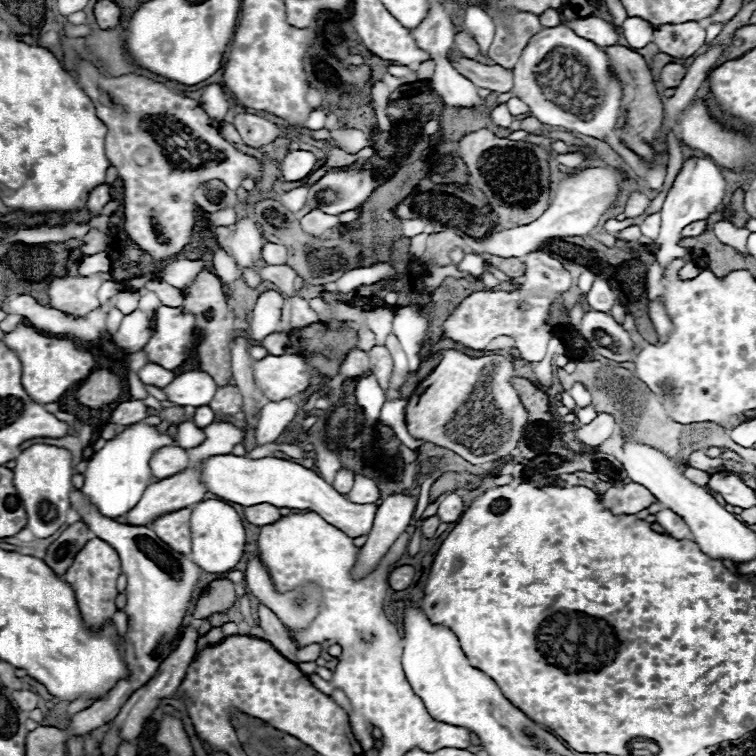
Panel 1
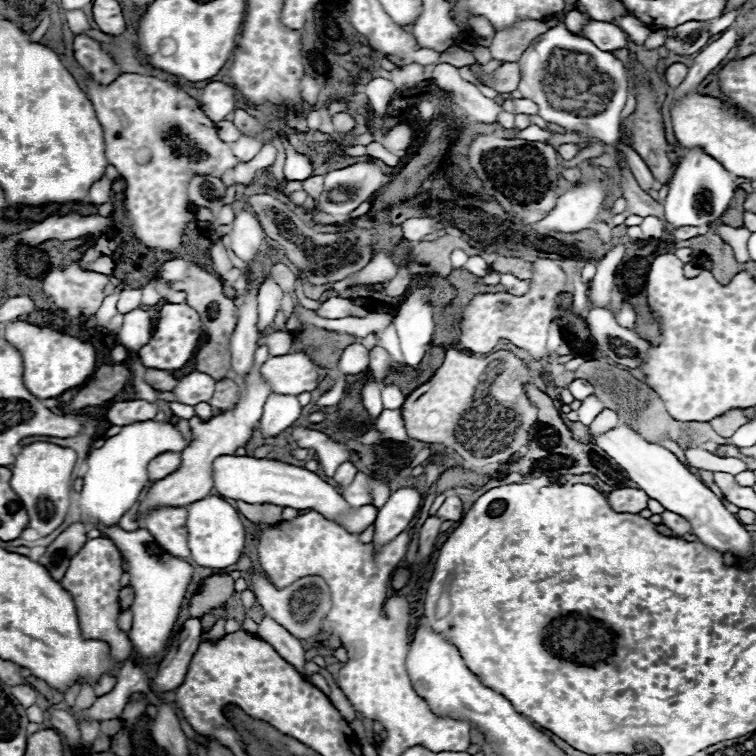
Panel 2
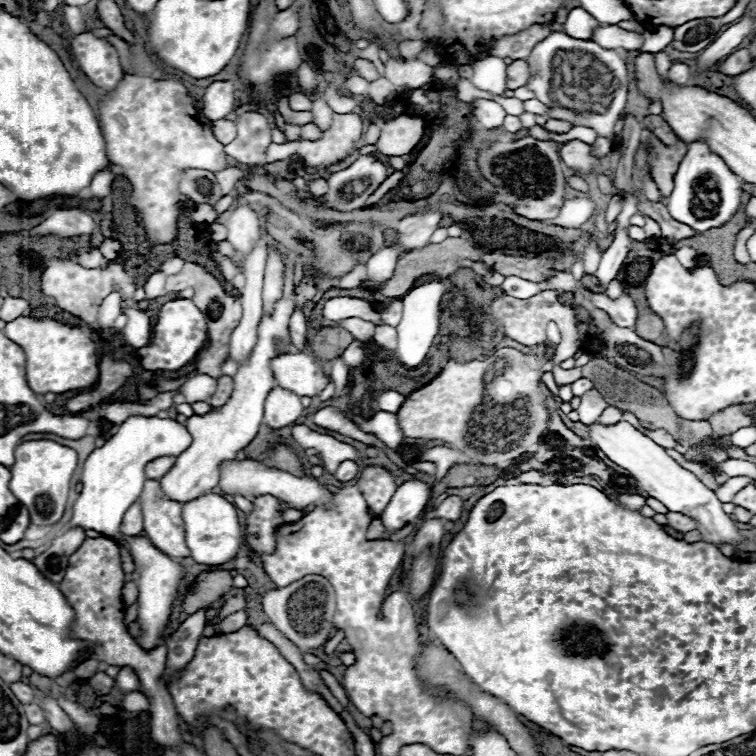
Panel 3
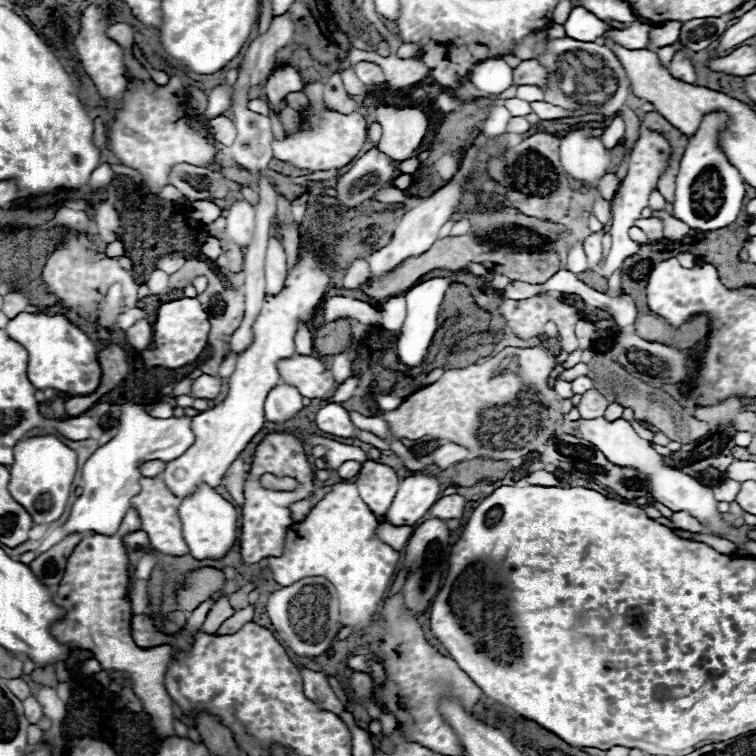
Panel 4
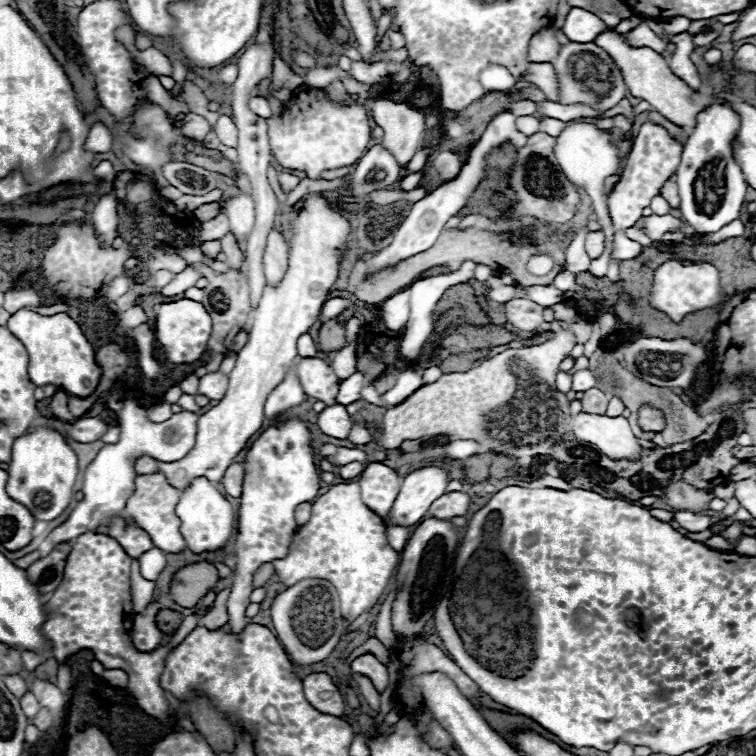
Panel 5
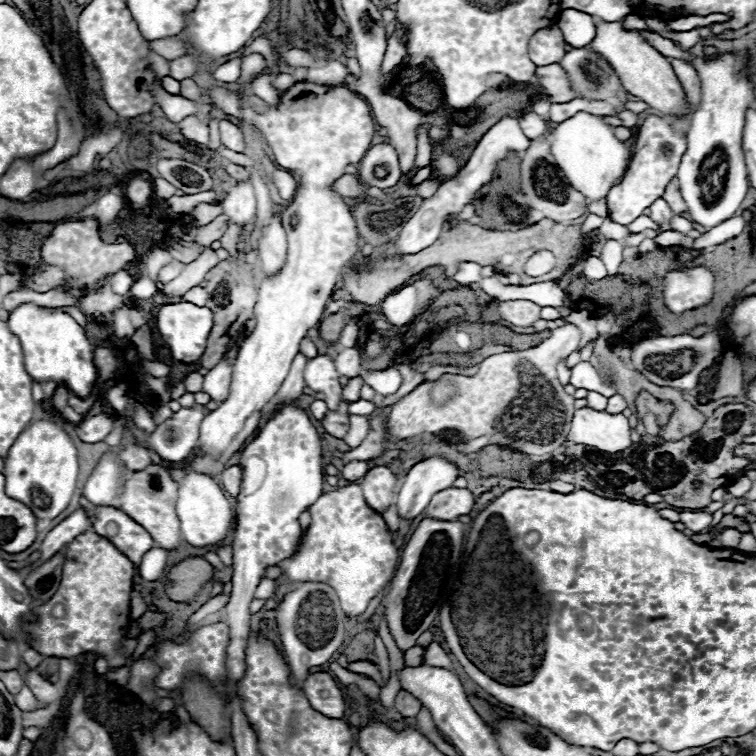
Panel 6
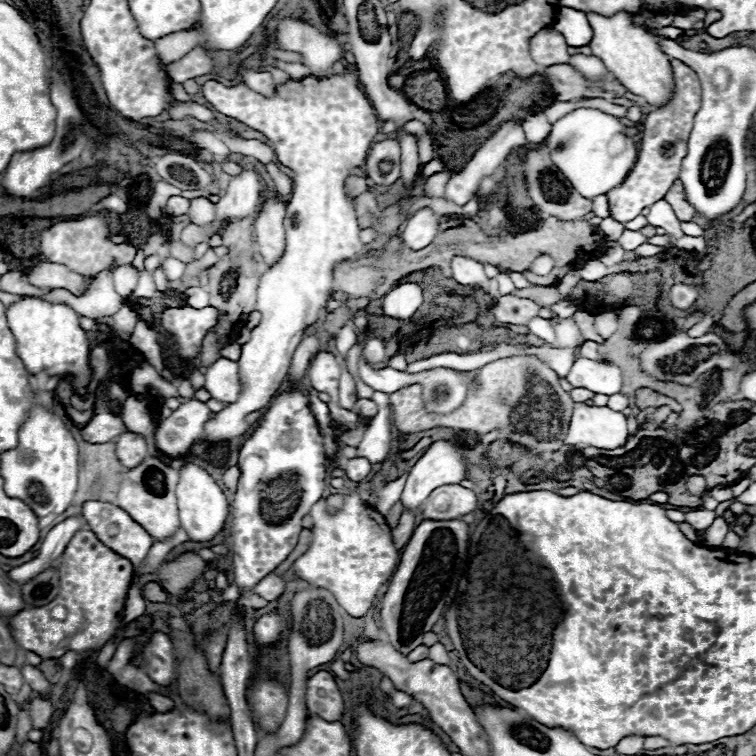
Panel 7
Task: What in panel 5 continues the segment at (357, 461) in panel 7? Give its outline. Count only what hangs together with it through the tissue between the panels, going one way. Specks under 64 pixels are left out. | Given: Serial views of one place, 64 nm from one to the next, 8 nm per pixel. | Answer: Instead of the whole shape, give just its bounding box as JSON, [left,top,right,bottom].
[340,462,364,480]

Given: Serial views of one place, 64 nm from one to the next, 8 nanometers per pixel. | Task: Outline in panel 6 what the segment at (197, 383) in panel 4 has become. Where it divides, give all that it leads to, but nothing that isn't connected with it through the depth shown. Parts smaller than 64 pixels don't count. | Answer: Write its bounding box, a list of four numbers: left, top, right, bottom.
[202,360,232,402]

